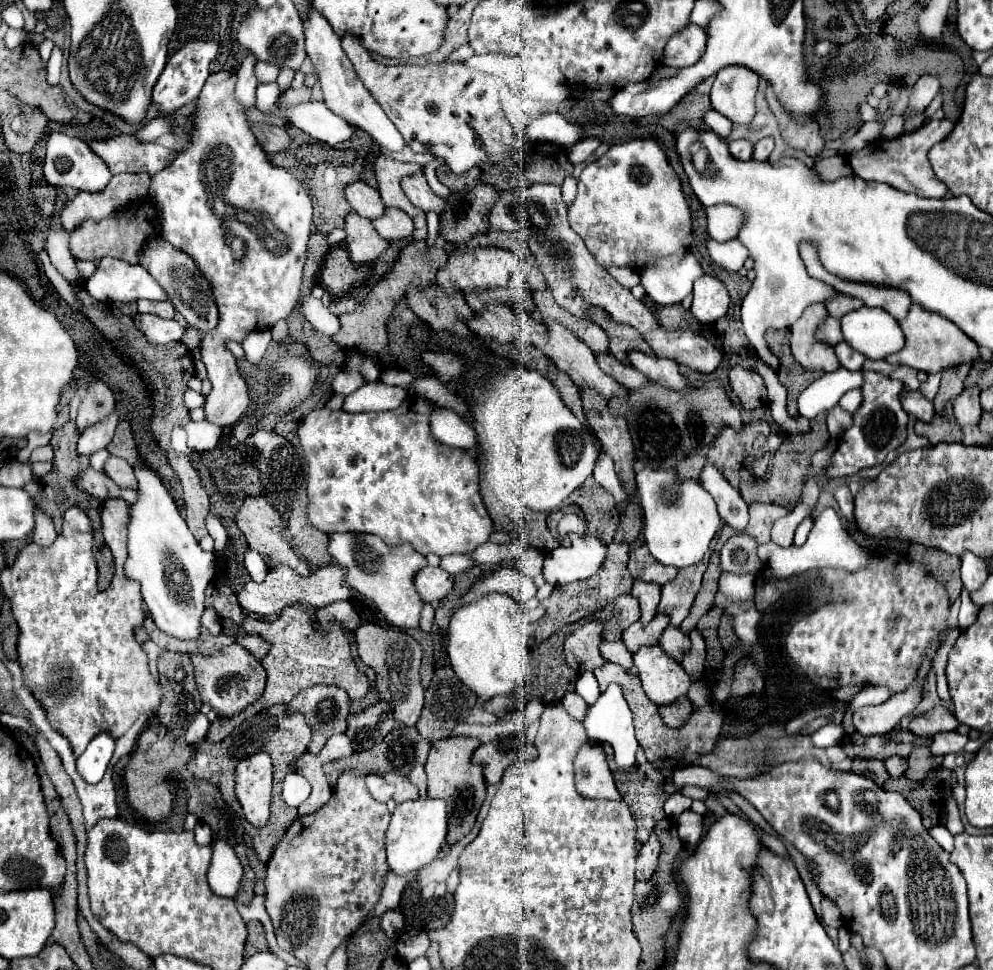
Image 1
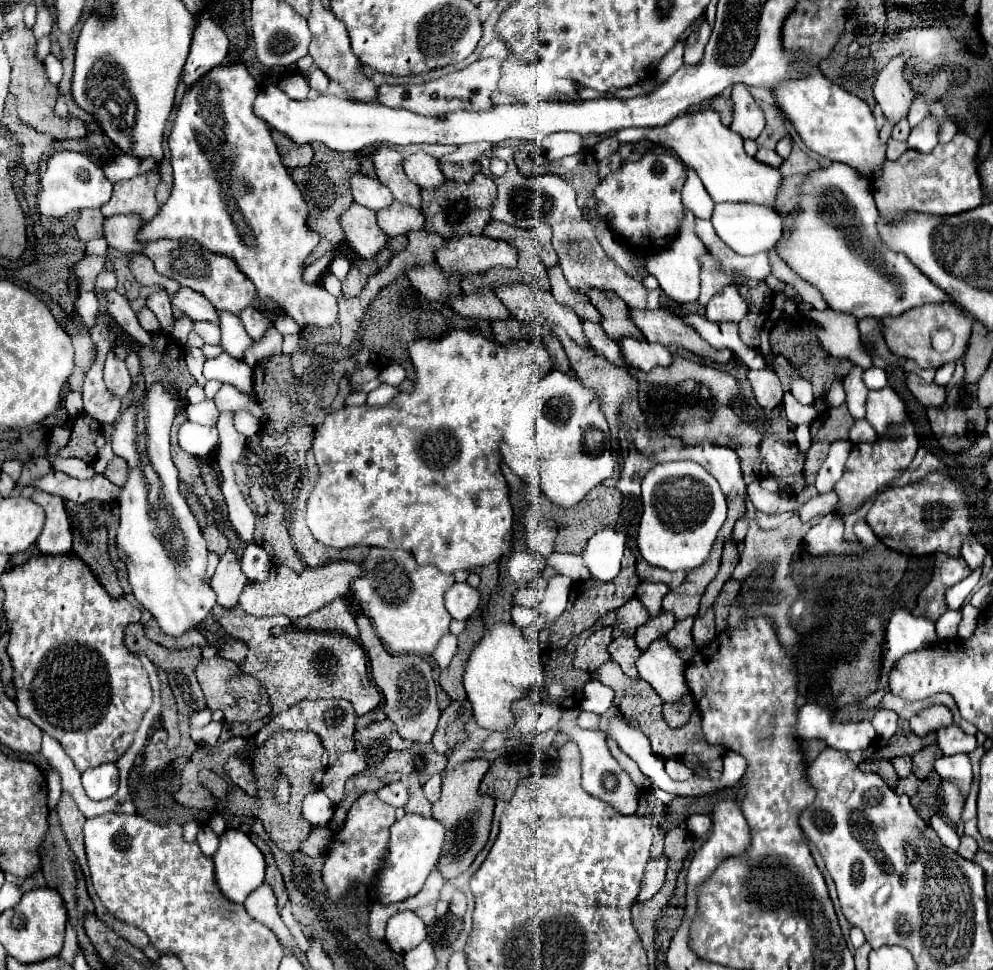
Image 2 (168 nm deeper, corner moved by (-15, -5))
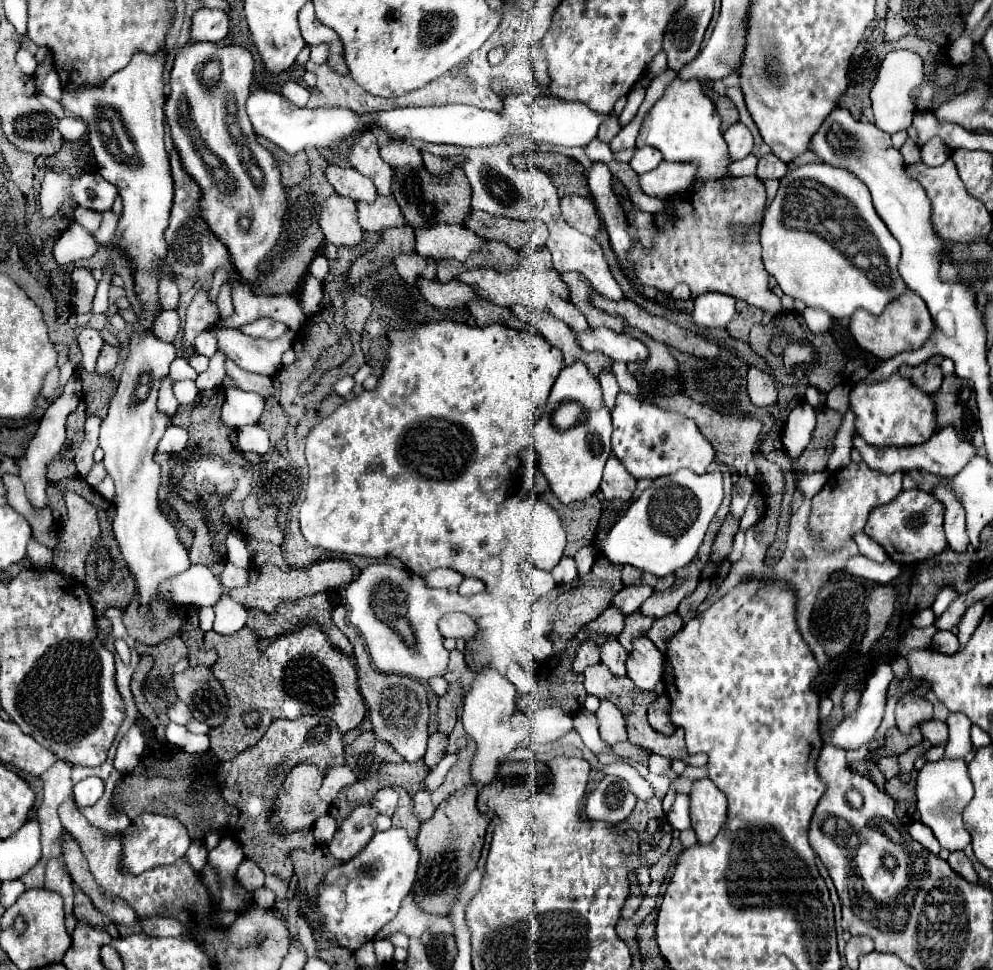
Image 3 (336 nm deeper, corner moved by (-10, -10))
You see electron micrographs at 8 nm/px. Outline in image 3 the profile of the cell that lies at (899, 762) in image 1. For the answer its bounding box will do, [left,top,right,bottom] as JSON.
[877,755,899,779]

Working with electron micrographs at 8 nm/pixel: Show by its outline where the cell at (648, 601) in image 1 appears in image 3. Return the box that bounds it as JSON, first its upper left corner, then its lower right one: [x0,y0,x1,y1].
[611,585,655,615]

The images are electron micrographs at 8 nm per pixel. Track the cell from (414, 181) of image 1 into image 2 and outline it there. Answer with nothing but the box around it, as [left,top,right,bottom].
[404,152,444,188]

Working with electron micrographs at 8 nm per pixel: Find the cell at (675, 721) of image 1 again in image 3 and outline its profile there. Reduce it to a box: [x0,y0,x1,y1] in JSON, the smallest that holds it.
[649,693,675,735]

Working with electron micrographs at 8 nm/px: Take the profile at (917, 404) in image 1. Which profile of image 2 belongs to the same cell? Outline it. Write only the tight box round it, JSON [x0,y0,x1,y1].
[906,374,946,406]

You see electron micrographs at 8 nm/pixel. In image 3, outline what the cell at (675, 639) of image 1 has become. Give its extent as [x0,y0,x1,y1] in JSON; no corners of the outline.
[647,613,683,653]

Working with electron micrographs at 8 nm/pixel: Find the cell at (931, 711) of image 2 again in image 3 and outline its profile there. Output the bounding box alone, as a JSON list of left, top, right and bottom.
[897,695,933,735]

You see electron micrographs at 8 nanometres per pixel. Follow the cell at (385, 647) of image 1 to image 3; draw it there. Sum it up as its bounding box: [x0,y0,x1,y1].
[333,605,429,763]

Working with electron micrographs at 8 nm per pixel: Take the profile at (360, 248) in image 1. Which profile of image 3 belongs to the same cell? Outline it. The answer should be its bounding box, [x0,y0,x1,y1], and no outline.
[319,195,365,247]

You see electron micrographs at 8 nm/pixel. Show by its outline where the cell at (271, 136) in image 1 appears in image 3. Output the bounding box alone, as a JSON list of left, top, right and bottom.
[259,137,309,187]

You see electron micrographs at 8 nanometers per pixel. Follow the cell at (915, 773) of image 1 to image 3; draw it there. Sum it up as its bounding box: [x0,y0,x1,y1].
[899,739,933,781]

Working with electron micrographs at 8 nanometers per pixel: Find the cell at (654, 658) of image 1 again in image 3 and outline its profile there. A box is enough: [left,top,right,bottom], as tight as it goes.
[627,635,665,691]

